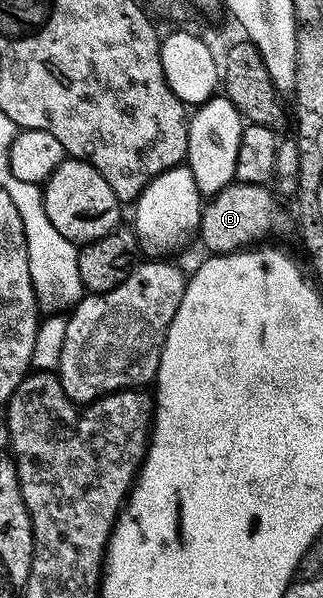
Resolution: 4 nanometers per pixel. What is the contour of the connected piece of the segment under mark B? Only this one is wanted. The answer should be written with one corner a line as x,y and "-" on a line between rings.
233,181
203,205
198,237
210,254
237,253
263,241
267,234
283,230
286,220
270,189
263,183
256,185

